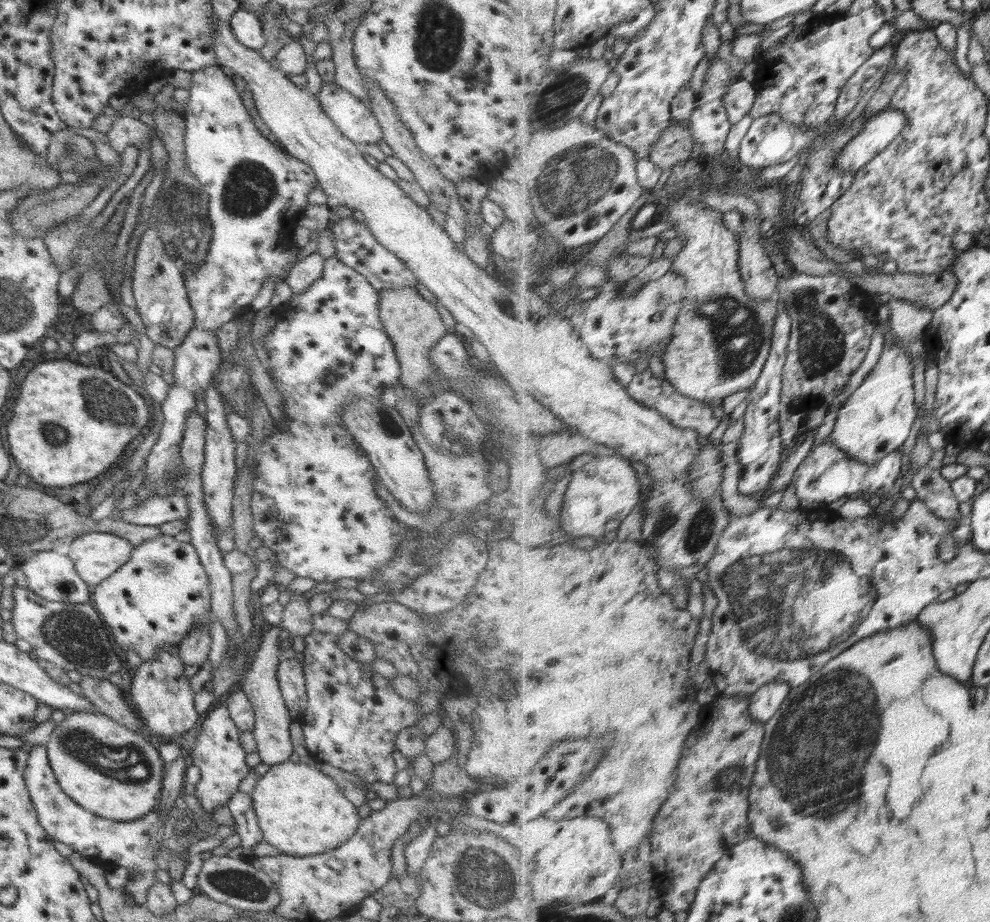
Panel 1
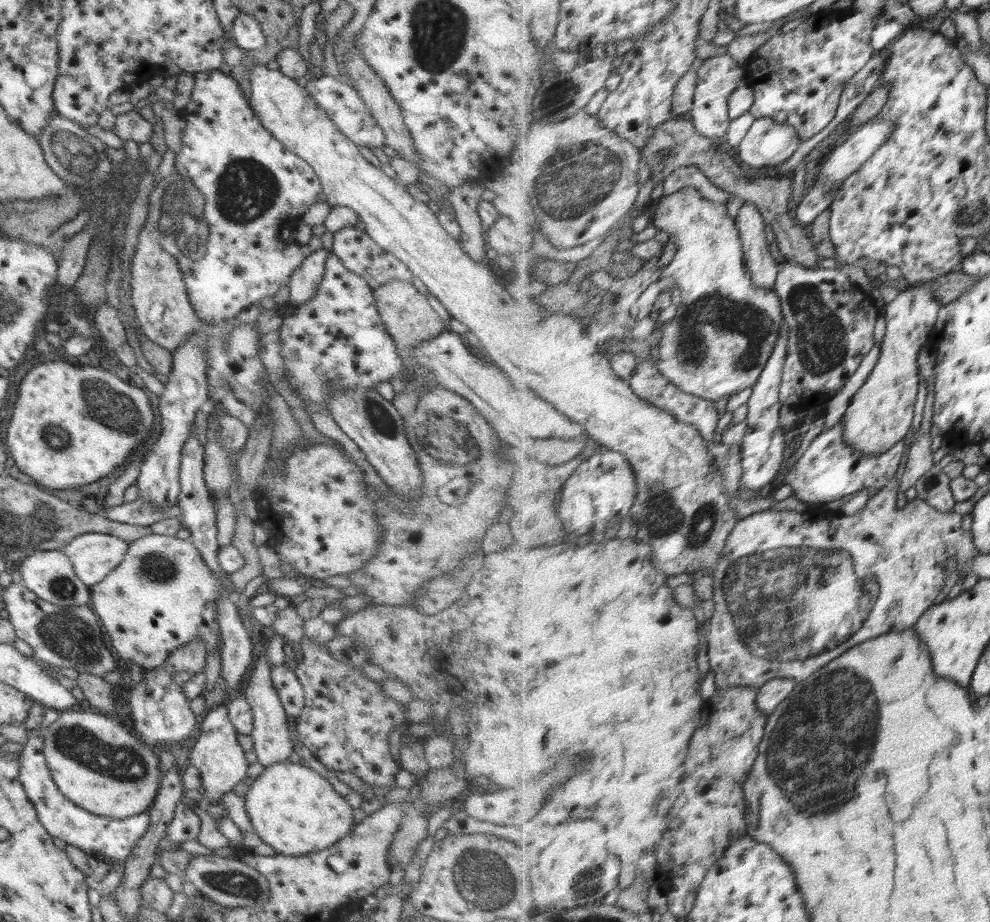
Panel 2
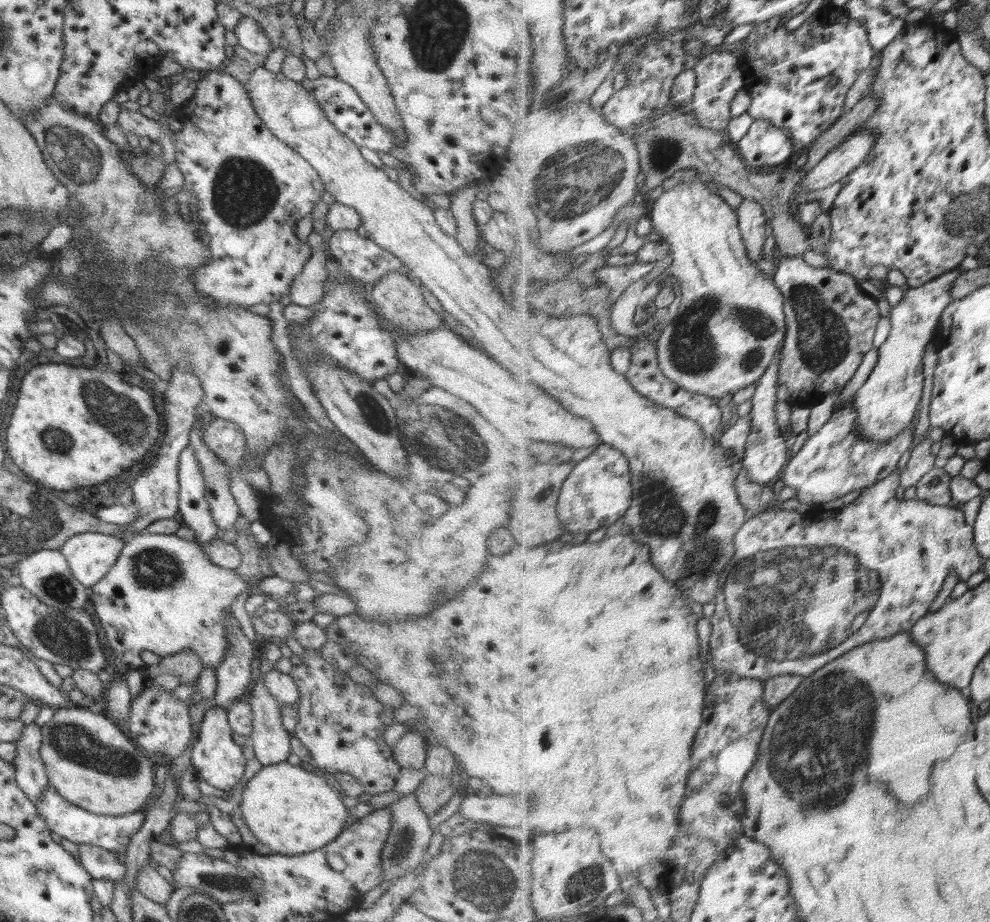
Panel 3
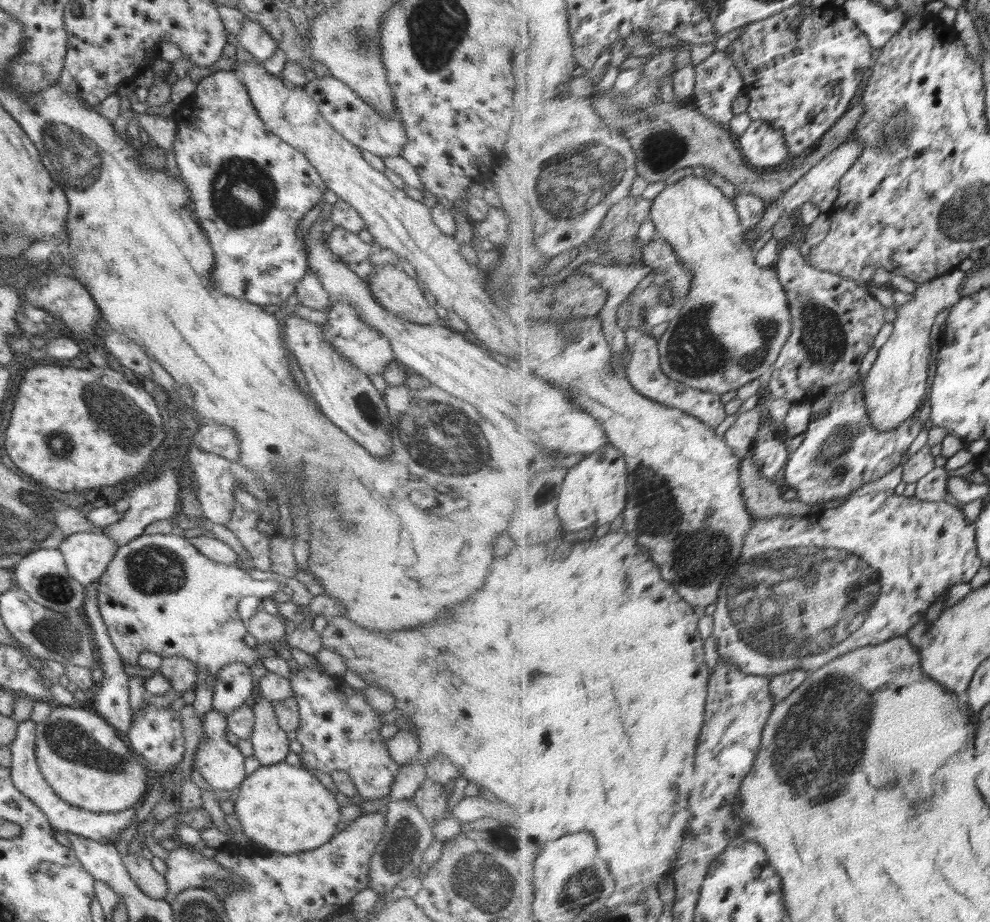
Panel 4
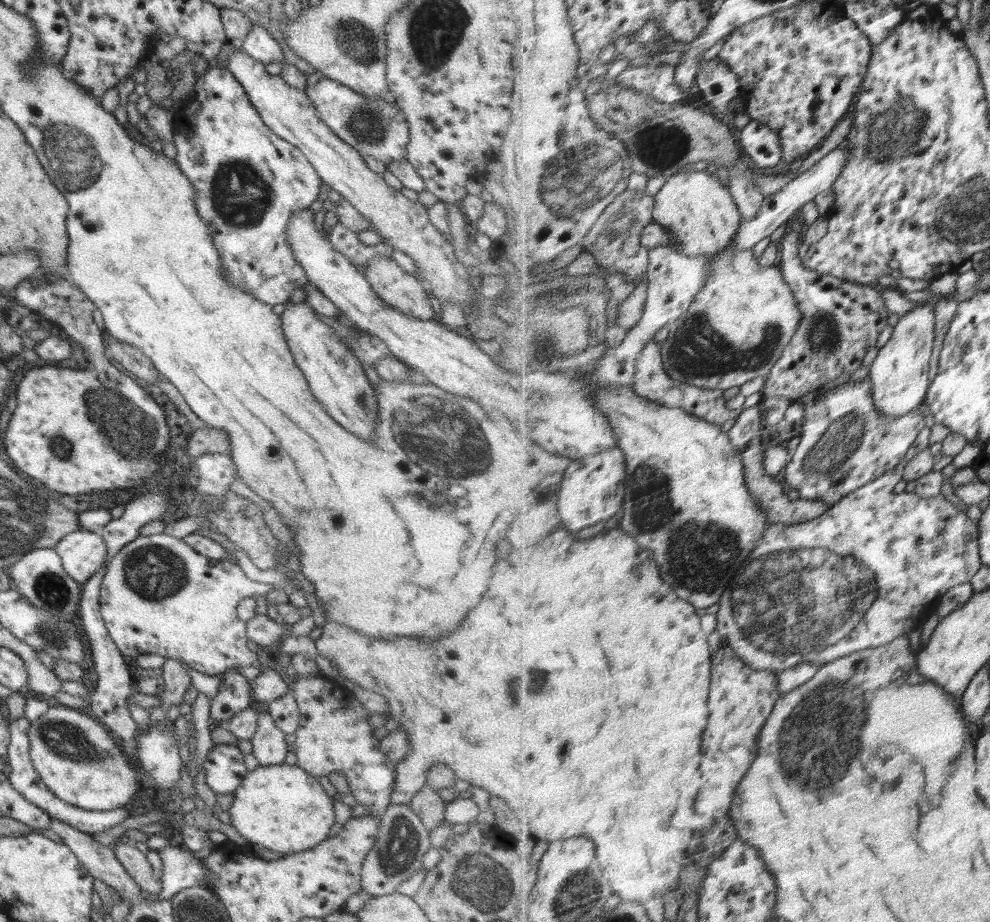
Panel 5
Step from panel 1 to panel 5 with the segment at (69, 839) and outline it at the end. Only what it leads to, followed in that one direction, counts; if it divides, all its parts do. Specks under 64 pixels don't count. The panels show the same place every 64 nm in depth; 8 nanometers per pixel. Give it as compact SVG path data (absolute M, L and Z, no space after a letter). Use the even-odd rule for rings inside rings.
M25 717L13 718L8 721L8 732L10 732L10 741L8 742L7 750L7 770L6 775L9 778L10 784L26 799L28 802L35 804L42 809L51 818L55 818L58 822L65 822L76 827L76 830L94 836L99 832L104 832L116 824L122 824L130 815L128 809L120 807L114 810L91 811L80 809L77 806L68 804L60 800L41 780L40 775L36 772L32 764L31 754L28 747L28 729L30 729L30 721Z

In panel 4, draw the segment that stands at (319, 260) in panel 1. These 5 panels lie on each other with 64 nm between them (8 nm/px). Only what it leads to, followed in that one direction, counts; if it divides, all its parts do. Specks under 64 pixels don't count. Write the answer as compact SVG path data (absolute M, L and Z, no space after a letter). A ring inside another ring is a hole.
M307 267L303 277L296 283L295 291L298 302L308 308L327 312L331 307L331 296L320 282L316 271Z

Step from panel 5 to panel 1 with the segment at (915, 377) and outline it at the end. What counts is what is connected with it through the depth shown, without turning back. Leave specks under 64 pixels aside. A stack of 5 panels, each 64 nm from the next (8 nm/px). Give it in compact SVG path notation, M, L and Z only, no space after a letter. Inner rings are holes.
M893 298L888 302L888 306L892 312L890 329L905 343L922 340L924 330L932 324L936 312L904 298ZM900 345L886 346L876 368L870 373L866 382L852 394L844 409L840 411L835 429L831 434L831 442L842 450L847 450L852 458L866 464L879 464L895 450L905 447L908 436L912 434L912 428L918 420L916 386L914 386L914 370L916 370L914 367L916 365L918 365L916 360L908 357Z

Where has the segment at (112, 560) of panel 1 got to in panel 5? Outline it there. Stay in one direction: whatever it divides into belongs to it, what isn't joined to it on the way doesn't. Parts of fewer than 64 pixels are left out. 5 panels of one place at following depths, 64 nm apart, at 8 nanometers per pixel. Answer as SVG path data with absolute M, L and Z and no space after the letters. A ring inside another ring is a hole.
M77 530L64 536L53 547L60 555L64 570L80 586L104 564L107 546L102 535Z

